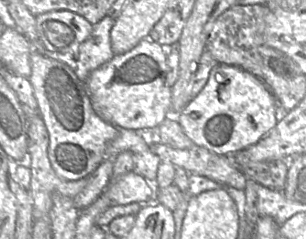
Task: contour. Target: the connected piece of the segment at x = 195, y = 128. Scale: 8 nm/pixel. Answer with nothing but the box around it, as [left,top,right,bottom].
[177,64,280,156]

